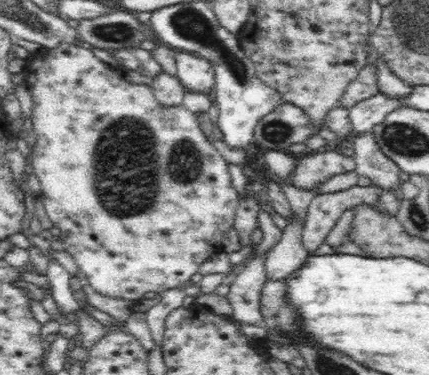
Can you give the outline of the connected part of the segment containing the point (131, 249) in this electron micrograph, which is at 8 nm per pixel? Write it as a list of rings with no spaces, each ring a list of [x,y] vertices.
[[[61,43],[53,49],[41,48],[26,60],[24,73],[33,102],[27,128],[35,133],[35,144],[31,147],[28,160],[40,181],[38,197],[54,227],[61,230],[60,241],[65,251],[73,256],[81,273],[85,274],[85,282],[101,295],[129,299],[134,303],[141,301],[146,293],[161,295],[164,291],[181,288],[181,285],[190,282],[202,263],[222,249],[221,241],[225,232],[234,227],[240,205],[238,193],[231,183],[228,163],[201,130],[197,114],[187,110],[184,105],[161,105],[151,86],[131,83],[120,69],[99,60],[91,50],[73,43]]]

